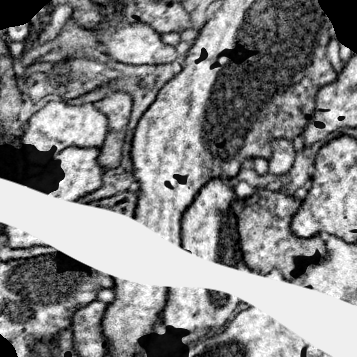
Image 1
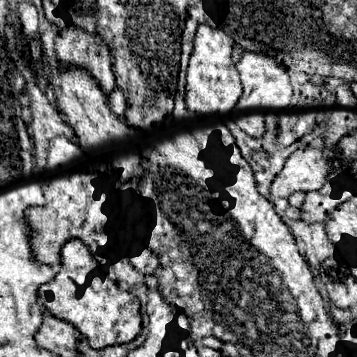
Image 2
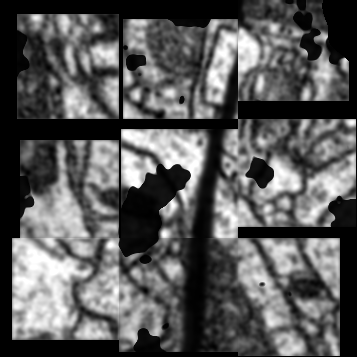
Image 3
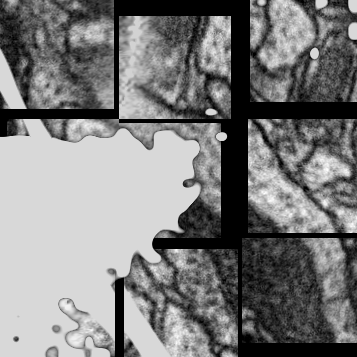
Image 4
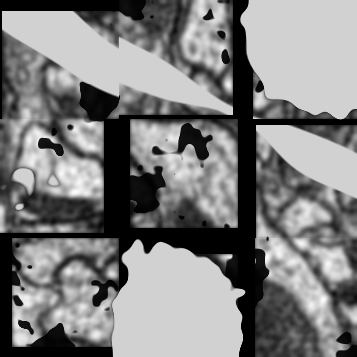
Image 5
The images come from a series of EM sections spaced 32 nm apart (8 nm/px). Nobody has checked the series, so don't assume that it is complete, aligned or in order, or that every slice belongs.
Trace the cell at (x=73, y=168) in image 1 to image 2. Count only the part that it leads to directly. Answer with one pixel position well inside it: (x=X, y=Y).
(x=213, y=84)

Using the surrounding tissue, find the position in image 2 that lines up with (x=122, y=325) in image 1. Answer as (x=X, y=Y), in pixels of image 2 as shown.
(x=78, y=93)

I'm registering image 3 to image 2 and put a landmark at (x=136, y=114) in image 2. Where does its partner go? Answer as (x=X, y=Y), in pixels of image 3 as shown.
(x=154, y=100)

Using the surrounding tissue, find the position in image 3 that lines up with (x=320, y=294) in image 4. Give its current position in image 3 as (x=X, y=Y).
(x=261, y=325)

